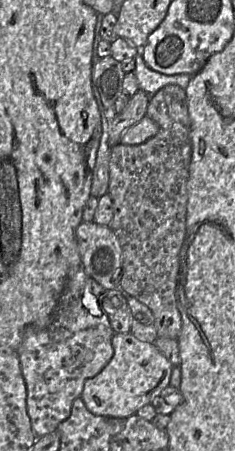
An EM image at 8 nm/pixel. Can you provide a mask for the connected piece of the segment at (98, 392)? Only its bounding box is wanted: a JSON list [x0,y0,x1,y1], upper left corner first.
[80,332,173,417]

